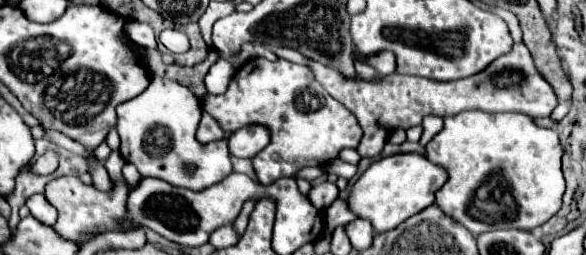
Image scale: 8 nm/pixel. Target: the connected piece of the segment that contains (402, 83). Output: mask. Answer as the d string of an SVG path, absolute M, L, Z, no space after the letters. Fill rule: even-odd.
M515 43L507 55L495 59L495 63L479 71L479 75L471 75L467 79L451 83L439 83L411 75L407 77L399 73L381 77L379 81L373 83L367 83L359 77L351 81L317 61L311 61L311 71L315 79L327 89L327 93L333 95L337 101L341 101L357 117L363 129L363 139L357 147L357 153L361 157L377 157L393 129L397 127L409 129L421 125L425 115L449 117L467 109L481 109L489 113L517 111L531 117L549 117L557 107L557 95L553 87L543 79L543 75L539 75L533 57L523 43ZM509 81L519 81L519 85L509 85Z

